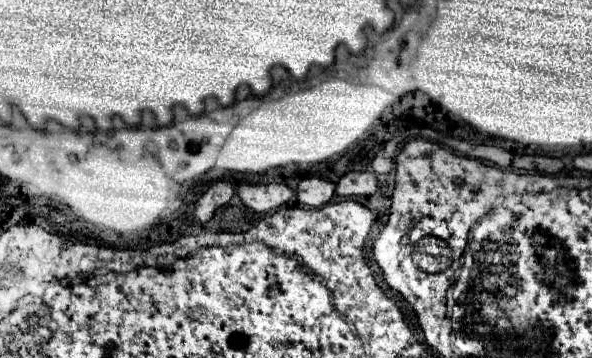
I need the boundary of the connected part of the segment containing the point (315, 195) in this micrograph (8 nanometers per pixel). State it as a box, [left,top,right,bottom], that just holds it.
[297,178,335,208]

